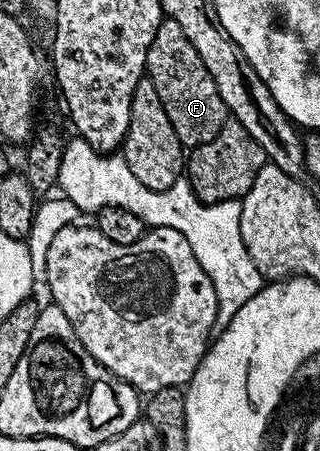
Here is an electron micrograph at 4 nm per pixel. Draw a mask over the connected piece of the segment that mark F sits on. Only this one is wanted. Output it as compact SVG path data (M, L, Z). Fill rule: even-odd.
M165 18L154 33L154 41L146 57L146 78L158 89L158 97L162 97L162 109L166 109L166 117L170 117L170 125L174 125L174 133L178 133L178 141L186 149L206 145L206 141L214 141L222 129L222 125L230 118L226 105L222 101L222 93L218 93L218 85L214 85L214 77L210 77L210 69L202 65L202 57L198 57L198 49L190 45L190 37L182 33L182 25L178 21Z

